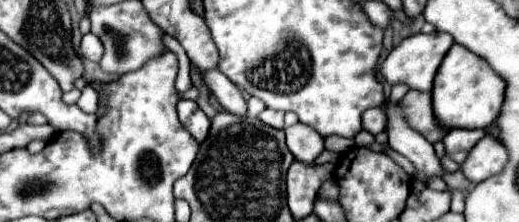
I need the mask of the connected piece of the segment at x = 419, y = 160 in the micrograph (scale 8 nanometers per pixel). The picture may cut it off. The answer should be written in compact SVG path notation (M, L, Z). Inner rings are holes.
M387 100L385 114L387 114L385 132L389 138L387 140L389 146L415 164L415 168L419 170L419 180L425 182L427 176L445 176L441 162L435 156L433 144L427 142L425 136L421 136L417 130L413 130L407 124L407 118L405 118L399 102Z

